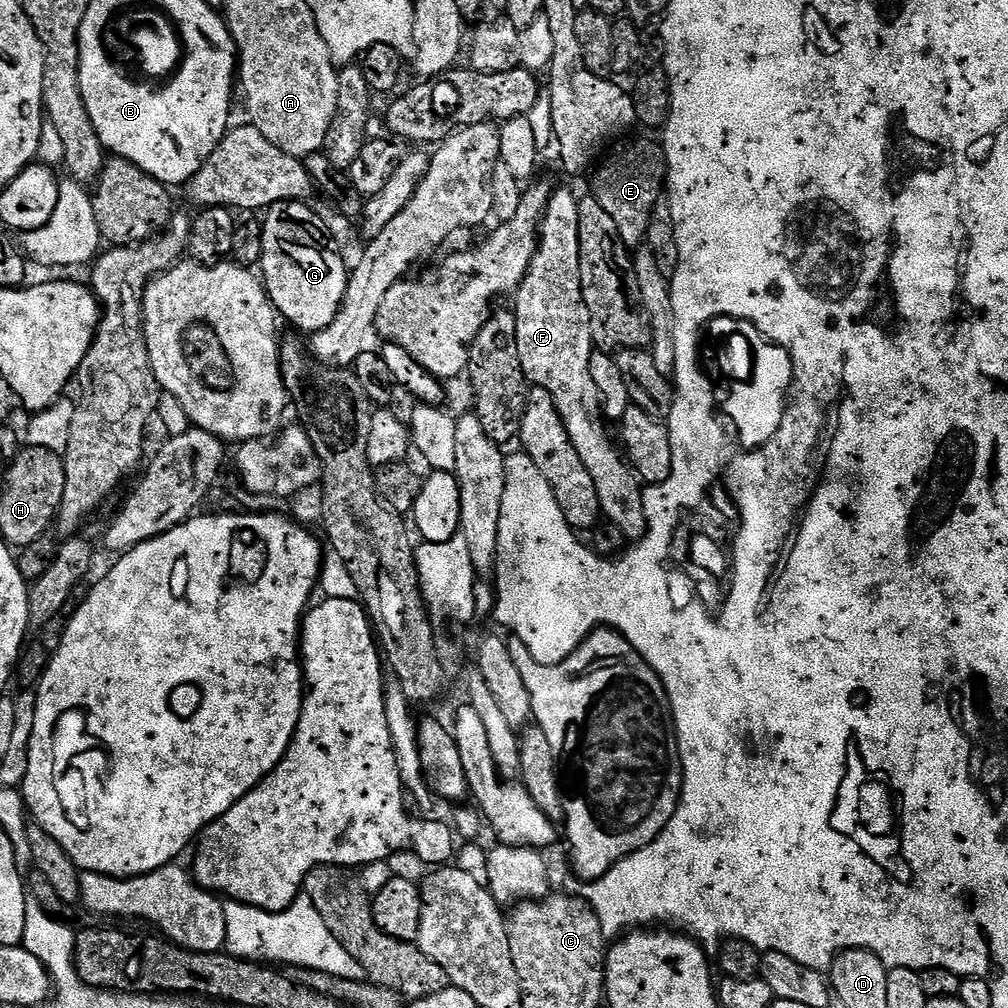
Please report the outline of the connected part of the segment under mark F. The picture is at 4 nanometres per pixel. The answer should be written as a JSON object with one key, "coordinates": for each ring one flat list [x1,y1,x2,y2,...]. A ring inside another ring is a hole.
{"coordinates":[[556,188,552,193,552,197,548,199,548,208,544,212,544,218,540,221,540,231,538,233,538,243,536,245,536,253,528,267,528,273,524,281,520,283,520,289,514,294,514,311,516,313,516,325,518,326,518,358,522,358,522,370,524,376,528,379,529,385,546,390,550,394,550,398,554,402,554,406,558,410,558,414,562,418,562,422,566,426,566,432,570,434,570,440,574,442,574,450,578,450,578,458,582,458,582,466,586,466,590,478,594,478,594,490,598,494,598,502,600,503,600,511,603,519,609,524,618,526,618,530,622,530,625,541,632,540,643,541,648,536,648,514,649,509,646,507,646,493,644,494,641,481,638,479,635,471,630,467,629,461,625,459,616,449,614,441,608,437,609,425,606,423,606,417,602,410,602,402,598,394,598,386,594,386,594,378,590,378,590,358,594,351,592,343,592,335,590,334,590,310,586,310,586,302,582,298,582,278,580,277,580,239,578,238,578,210,580,209,580,200,568,188]]}

